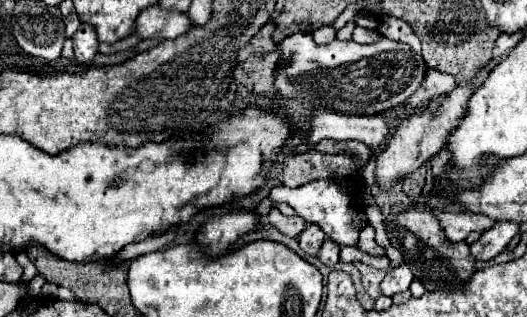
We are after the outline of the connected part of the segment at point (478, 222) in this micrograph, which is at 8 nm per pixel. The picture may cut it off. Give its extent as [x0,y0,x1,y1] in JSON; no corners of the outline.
[436,212,492,242]

